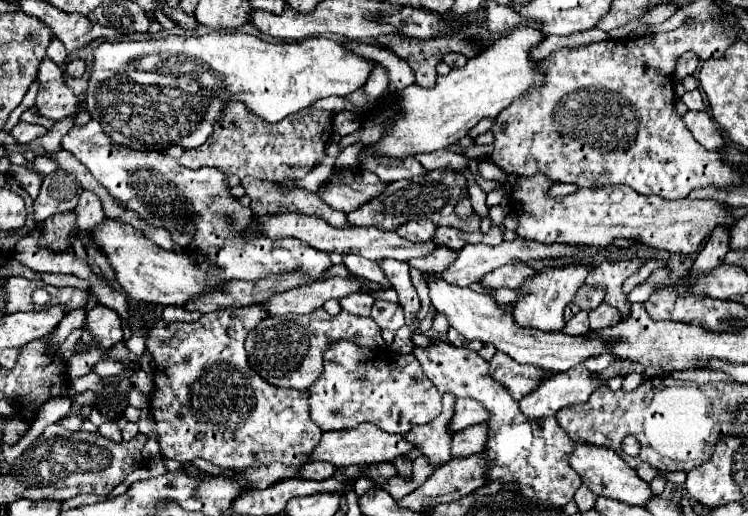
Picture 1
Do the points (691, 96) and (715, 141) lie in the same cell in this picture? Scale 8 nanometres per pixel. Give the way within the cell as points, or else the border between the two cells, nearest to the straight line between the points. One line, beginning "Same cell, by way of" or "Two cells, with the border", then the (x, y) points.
Two cells, with the border (689, 110), (697, 112), (706, 111)

